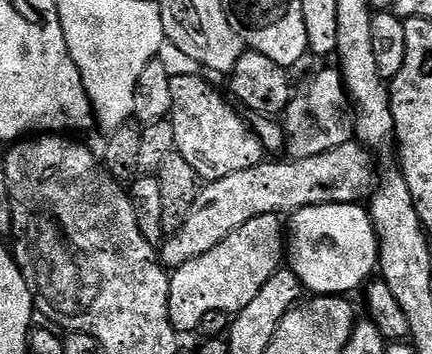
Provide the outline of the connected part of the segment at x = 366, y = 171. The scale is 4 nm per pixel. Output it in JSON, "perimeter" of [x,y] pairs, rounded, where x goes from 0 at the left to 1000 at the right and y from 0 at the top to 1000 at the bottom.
{"perimeter":[[[813,398],[731,444],[681,449],[671,460],[609,455],[588,475],[479,514],[458,542],[435,624],[373,689],[377,754],[410,760],[435,749],[435,737],[481,715],[481,703],[500,703],[500,692],[509,692],[519,669],[546,658],[556,636],[574,636],[574,624],[604,607],[662,613],[706,585],[752,573],[836,576],[870,528],[866,460],[854,435],[859,429],[836,401]]]}

